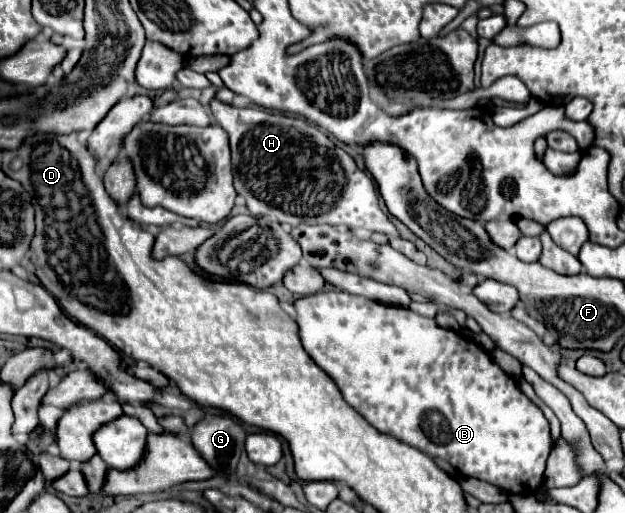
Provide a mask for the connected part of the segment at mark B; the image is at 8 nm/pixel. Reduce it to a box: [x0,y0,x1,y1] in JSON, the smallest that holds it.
[293,291,553,493]

